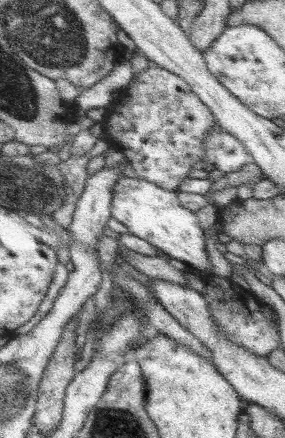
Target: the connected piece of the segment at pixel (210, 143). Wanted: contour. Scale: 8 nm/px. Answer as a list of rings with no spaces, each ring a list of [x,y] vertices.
[[[215,127],[215,130],[207,134],[205,140],[204,163],[221,170],[221,172],[235,172],[250,161],[249,154],[243,144],[224,132],[221,127]]]

